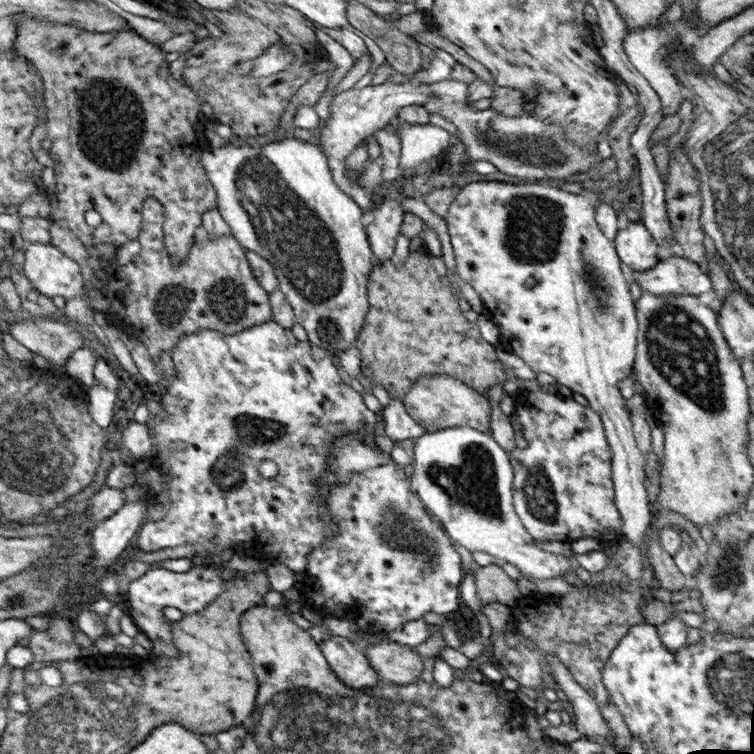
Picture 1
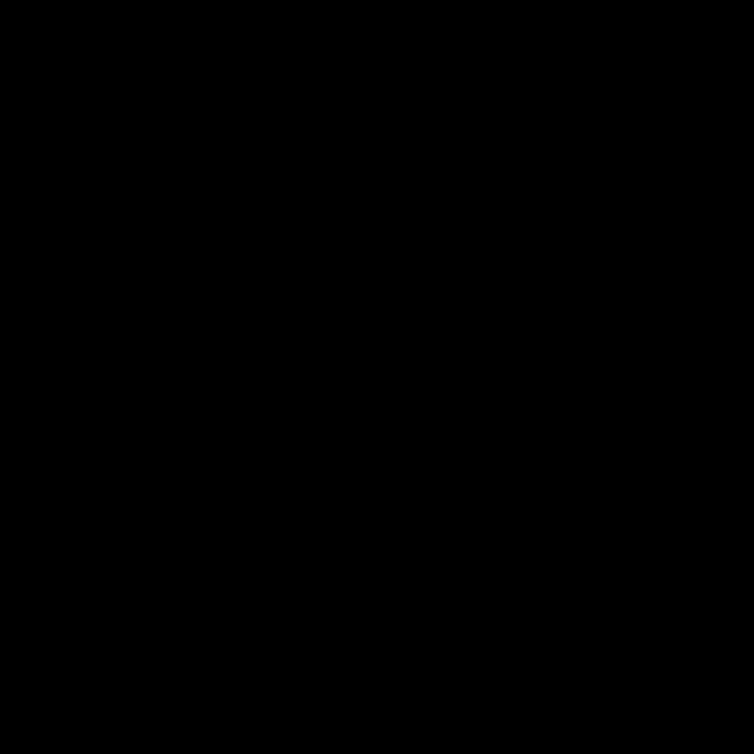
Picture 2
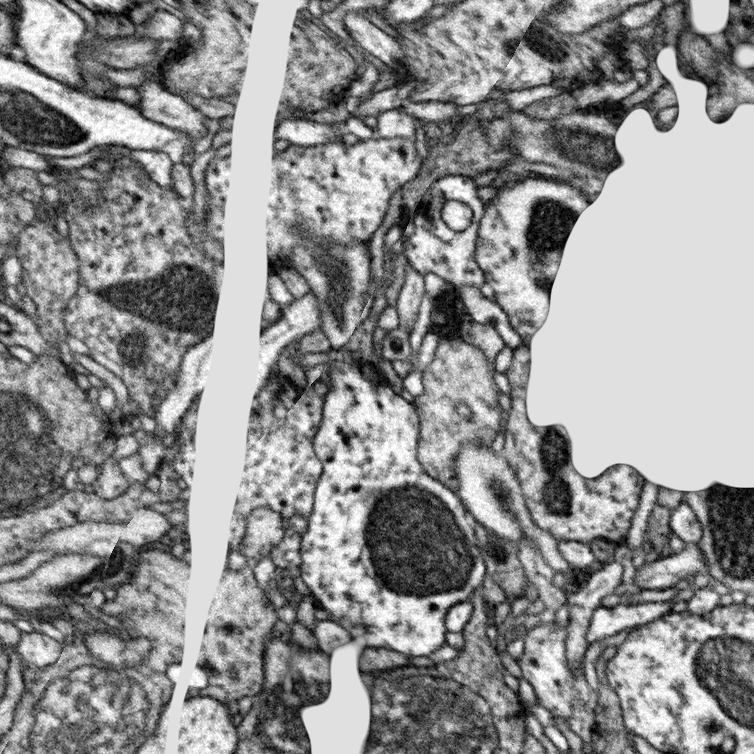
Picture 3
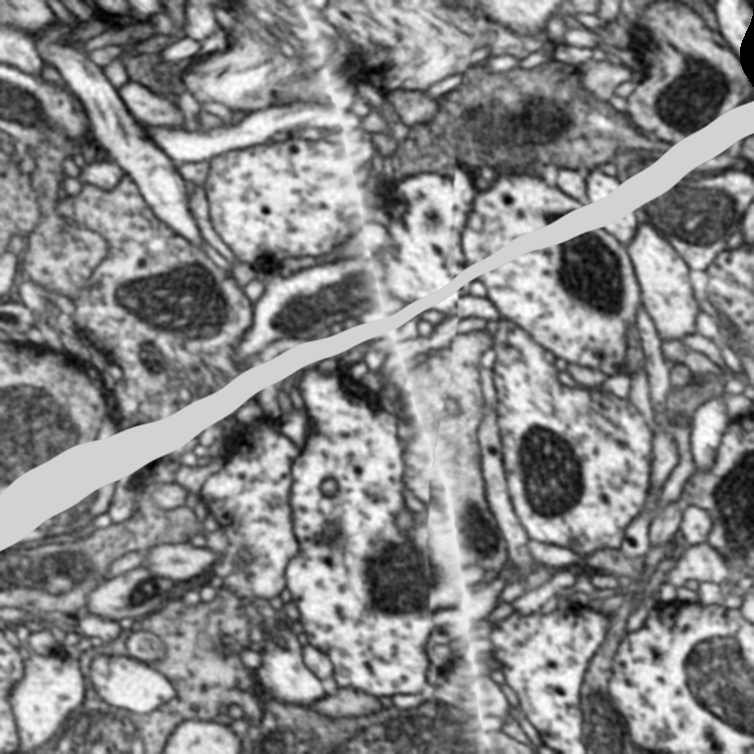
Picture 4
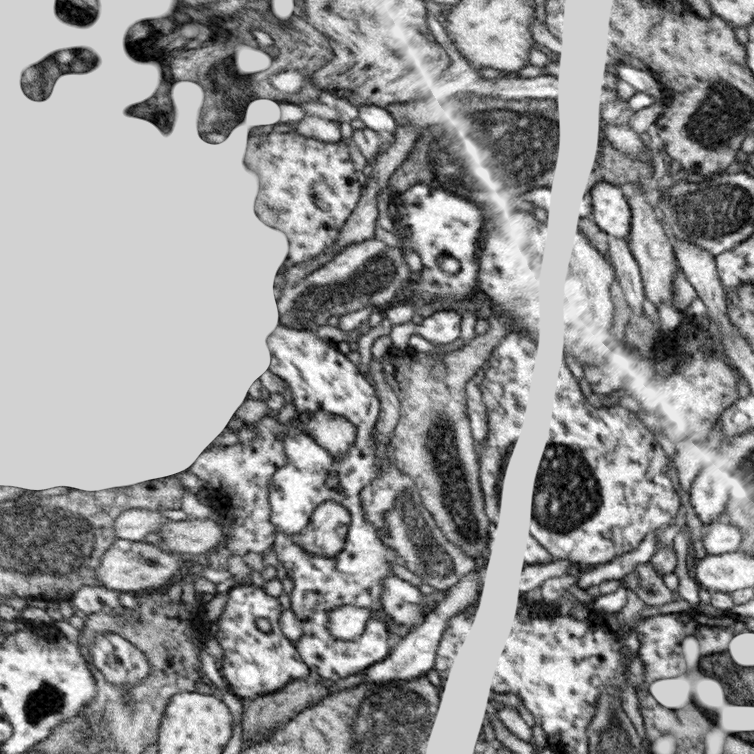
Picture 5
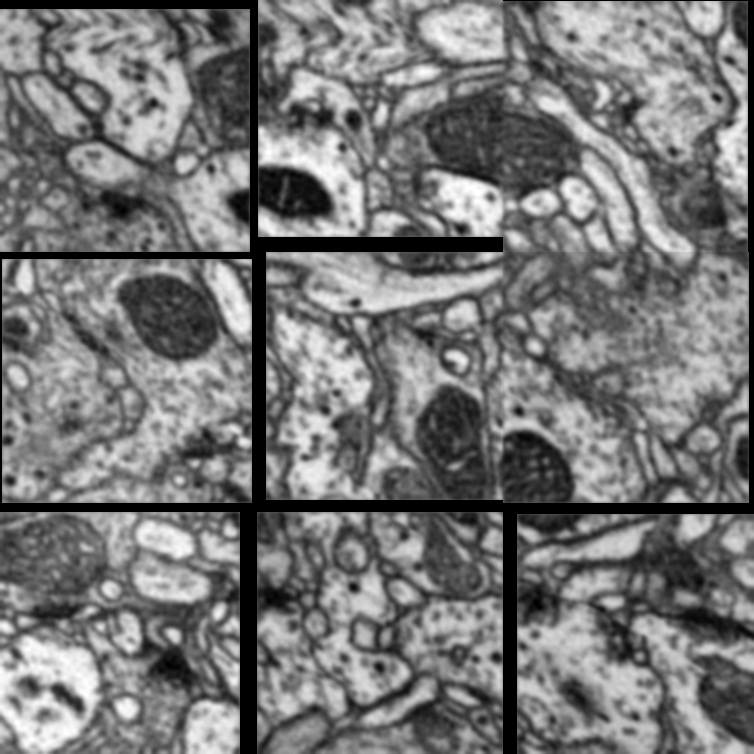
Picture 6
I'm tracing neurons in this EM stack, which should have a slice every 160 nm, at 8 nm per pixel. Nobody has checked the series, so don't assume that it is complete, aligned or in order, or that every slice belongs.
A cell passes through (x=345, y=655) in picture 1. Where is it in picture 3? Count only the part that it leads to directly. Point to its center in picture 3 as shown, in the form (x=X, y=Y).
(x=333, y=639)

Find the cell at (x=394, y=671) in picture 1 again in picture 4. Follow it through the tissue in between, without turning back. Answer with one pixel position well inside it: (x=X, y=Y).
(x=348, y=703)

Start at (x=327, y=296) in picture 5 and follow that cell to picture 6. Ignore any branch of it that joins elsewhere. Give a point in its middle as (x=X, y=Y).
(x=390, y=231)

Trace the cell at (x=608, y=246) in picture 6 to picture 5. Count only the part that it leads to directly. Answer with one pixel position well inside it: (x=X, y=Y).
(x=632, y=286)

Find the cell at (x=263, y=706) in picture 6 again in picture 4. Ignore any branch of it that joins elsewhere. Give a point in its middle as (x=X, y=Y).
(x=284, y=677)

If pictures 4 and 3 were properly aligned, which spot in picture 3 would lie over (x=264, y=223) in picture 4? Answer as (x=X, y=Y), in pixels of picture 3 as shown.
(x=285, y=229)

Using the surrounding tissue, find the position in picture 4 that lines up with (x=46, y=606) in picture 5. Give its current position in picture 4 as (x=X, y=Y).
(x=61, y=631)

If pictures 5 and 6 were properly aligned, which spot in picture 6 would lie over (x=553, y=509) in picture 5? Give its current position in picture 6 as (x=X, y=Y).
(x=523, y=496)

